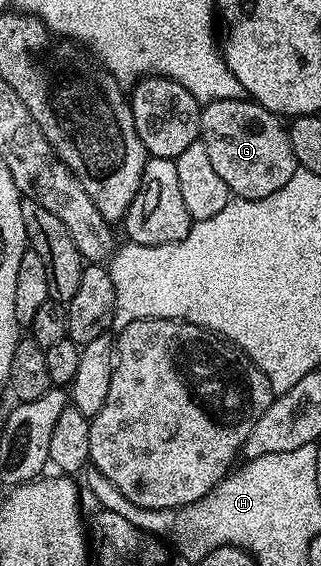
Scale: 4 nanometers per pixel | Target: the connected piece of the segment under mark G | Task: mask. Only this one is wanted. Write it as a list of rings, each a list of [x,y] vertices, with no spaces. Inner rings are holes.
[[[245,97],[236,100],[216,100],[202,106],[202,132],[200,140],[208,148],[212,168],[216,168],[220,180],[228,184],[236,198],[263,198],[272,196],[299,169],[294,159],[290,131],[283,119],[258,102]]]

